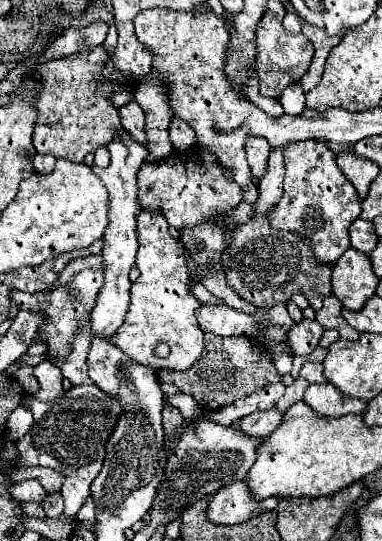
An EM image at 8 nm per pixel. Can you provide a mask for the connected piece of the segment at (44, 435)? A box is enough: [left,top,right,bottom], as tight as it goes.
[16,385,124,517]

